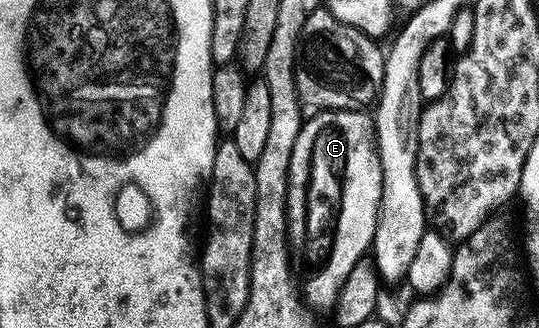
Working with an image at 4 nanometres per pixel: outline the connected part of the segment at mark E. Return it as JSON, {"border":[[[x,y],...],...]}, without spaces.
{"border":[[[361,109],[318,111],[309,118],[302,122],[295,149],[292,150],[285,214],[289,221],[292,254],[301,258],[301,267],[305,270],[304,296],[314,308],[329,309],[336,302],[347,273],[355,269],[360,259],[366,258],[367,252],[373,246],[383,189],[383,173],[379,165],[377,130],[373,128],[372,114]]]}

